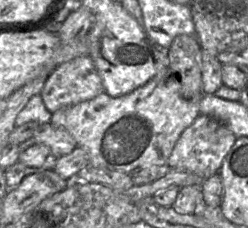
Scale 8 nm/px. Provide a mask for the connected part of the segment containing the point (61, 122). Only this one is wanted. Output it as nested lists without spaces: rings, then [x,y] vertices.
[[[167,66],[146,84],[127,95],[112,97],[104,92],[91,100],[63,107],[52,113],[50,123],[64,129],[75,139],[77,147],[88,155],[90,165],[134,174],[141,170],[167,165],[178,138],[200,115],[201,97],[202,95],[196,98],[184,97],[178,76]]]

